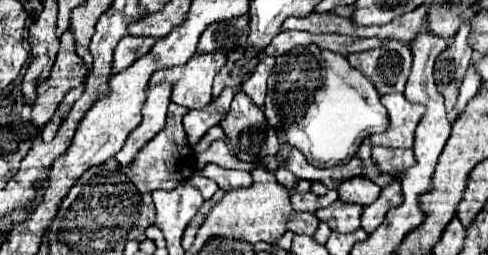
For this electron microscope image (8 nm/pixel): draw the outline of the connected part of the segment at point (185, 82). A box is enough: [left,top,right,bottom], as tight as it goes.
[149,52,227,110]

